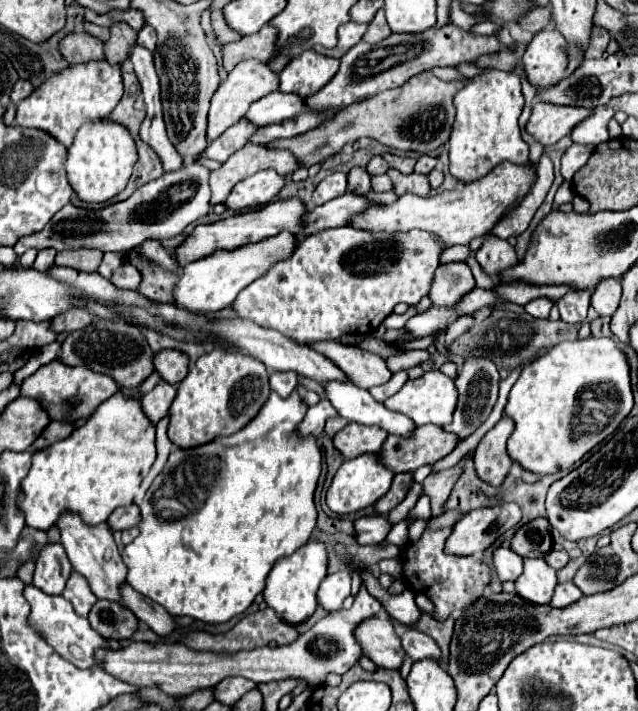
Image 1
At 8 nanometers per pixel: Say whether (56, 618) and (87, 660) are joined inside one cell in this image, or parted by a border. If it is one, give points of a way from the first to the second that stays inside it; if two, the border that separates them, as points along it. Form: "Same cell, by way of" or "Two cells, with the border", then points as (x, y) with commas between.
Same cell, by way of (71, 622), (88, 636)

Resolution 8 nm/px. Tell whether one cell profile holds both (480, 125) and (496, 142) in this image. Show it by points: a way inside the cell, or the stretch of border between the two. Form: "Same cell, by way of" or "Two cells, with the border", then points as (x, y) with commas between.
Same cell, by way of (500, 135)

